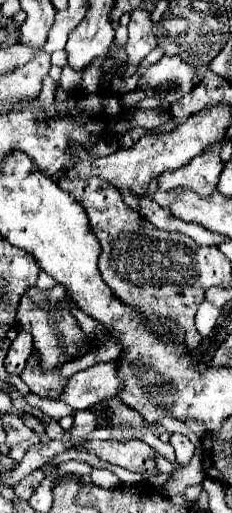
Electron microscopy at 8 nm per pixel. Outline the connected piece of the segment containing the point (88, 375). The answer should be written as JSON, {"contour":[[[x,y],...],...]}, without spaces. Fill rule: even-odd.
{"contour":[[[101,362],[73,374],[59,400],[67,402],[75,410],[85,410],[101,400],[117,396],[121,386],[119,362]]]}

